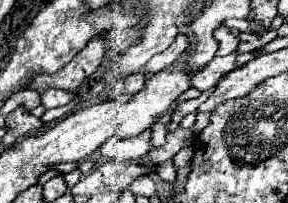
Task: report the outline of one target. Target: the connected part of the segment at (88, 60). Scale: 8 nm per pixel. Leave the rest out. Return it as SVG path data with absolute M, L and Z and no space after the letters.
M92 38L86 44L86 48L80 50L62 70L58 70L56 74L50 74L50 76L40 74L26 88L31 90L39 89L39 91L48 90L48 88L75 91L84 82L84 78L90 78L98 70L98 66L102 64L106 52L108 52L108 48L106 48L104 40Z

